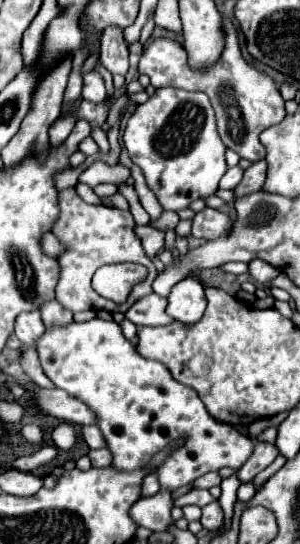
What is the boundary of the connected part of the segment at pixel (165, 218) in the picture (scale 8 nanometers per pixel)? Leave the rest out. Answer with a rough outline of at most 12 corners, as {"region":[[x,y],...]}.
{"region":[[163,211],[153,227],[165,231],[175,229],[179,215]]}

